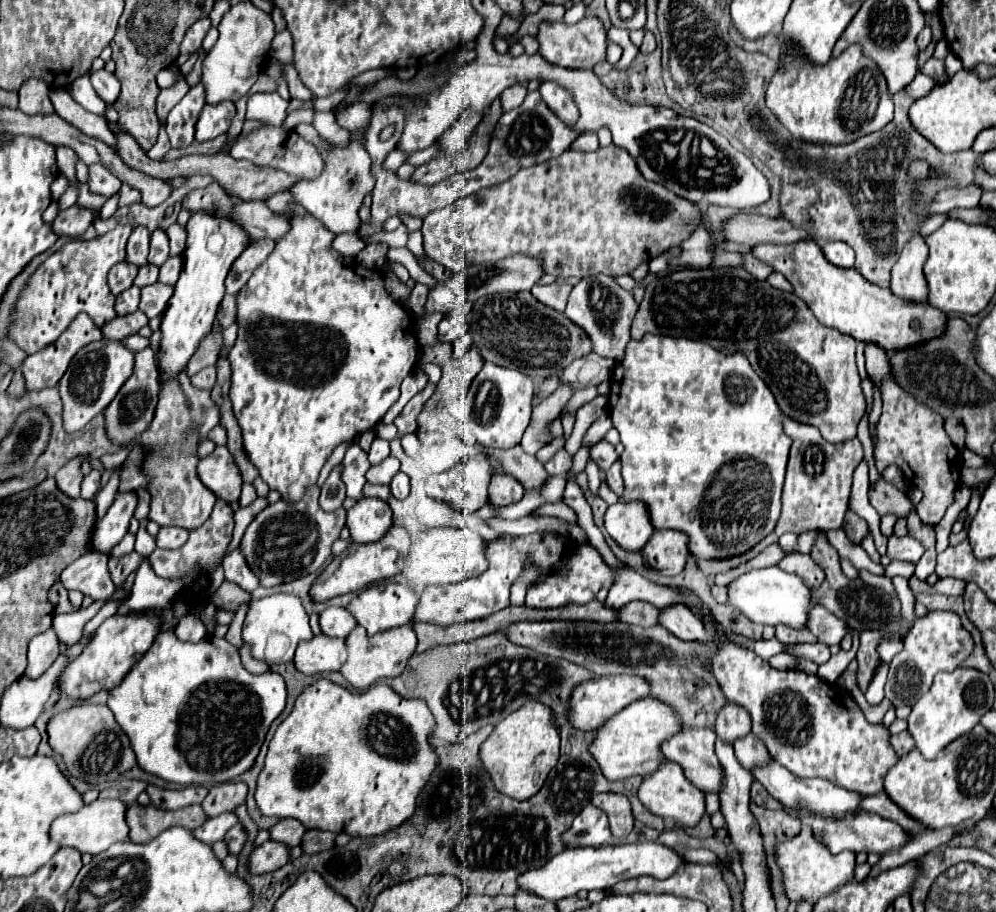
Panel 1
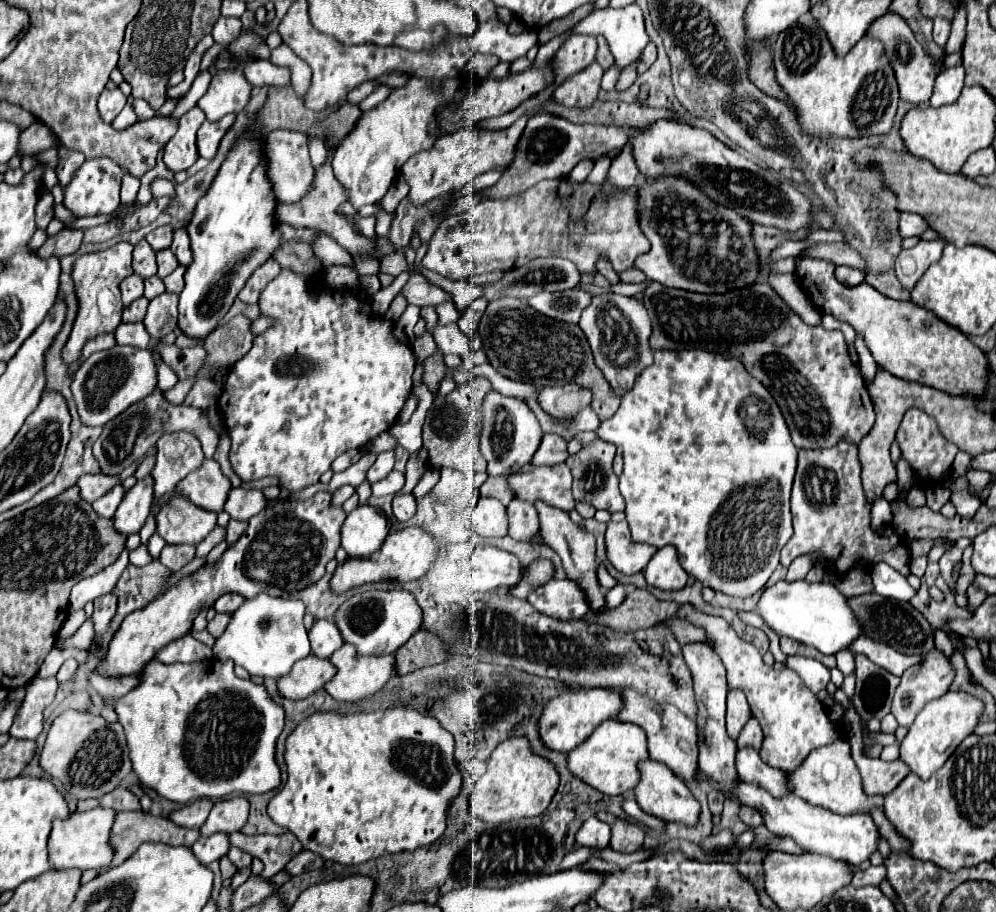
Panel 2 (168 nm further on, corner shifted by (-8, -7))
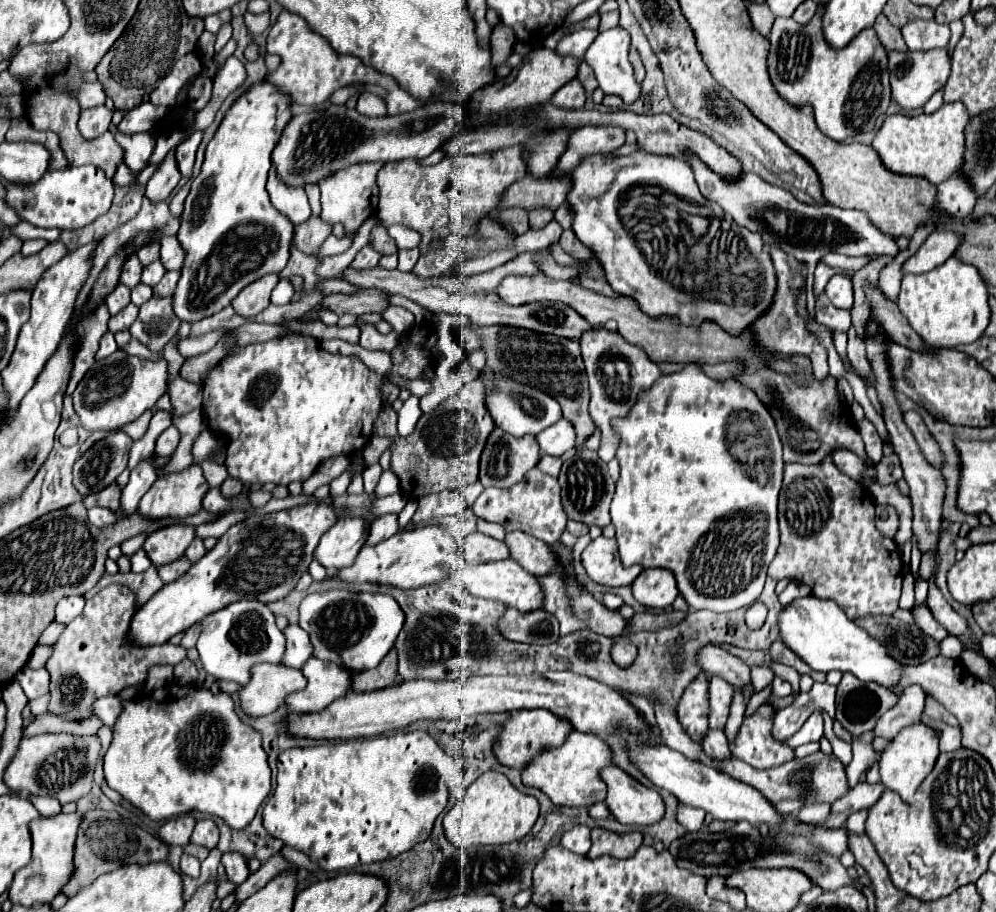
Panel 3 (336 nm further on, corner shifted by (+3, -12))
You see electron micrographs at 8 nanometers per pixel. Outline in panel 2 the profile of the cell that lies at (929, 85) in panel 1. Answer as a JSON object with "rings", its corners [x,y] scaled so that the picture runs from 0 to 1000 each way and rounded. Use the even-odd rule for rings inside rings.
{"rings":[[[966,72],[946,77],[940,86],[934,116],[946,116],[946,114],[958,112],[964,105],[966,94],[968,94],[968,75]]]}

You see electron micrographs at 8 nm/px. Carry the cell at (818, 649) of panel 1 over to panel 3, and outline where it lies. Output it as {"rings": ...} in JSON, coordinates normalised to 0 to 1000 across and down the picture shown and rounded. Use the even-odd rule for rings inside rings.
{"rings":[[[826,779],[827,807],[833,813],[836,826],[845,834],[848,841],[855,832],[855,819],[853,815],[845,813],[836,803],[836,788]]]}

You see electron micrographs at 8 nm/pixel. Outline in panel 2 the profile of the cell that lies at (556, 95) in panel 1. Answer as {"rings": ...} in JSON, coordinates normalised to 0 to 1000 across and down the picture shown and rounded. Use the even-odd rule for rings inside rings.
{"rings":[[[596,68],[586,79],[580,79],[580,83],[574,83],[566,92],[562,92],[556,99],[554,110],[568,118],[592,118],[600,105],[604,83],[606,83],[604,72]]]}

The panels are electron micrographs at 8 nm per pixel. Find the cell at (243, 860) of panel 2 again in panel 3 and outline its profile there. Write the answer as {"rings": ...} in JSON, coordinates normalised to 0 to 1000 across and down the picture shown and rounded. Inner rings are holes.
{"rings":[[[228,933],[222,940],[222,946],[228,955],[228,964],[236,970],[242,970],[248,962],[250,962],[250,951],[248,951],[248,942],[238,935],[238,933]]]}

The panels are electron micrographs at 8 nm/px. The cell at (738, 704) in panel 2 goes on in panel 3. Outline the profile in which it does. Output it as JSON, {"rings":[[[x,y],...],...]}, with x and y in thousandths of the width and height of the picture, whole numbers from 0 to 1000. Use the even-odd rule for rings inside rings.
{"rings":[[[724,742],[712,745],[712,799],[726,799],[738,755]]]}

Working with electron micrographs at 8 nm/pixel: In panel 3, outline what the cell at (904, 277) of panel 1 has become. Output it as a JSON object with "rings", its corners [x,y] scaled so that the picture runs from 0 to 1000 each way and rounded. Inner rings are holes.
{"rings":[[[943,253],[935,255],[931,264],[925,269],[925,273],[907,288],[907,299],[927,299],[943,293],[947,286],[951,286],[961,271],[965,269],[965,260],[959,253]]]}

